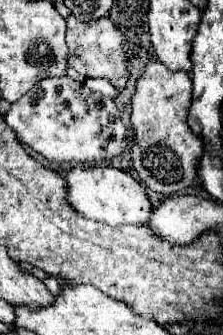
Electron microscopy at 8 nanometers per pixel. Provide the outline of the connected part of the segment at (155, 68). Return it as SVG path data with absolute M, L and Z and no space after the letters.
M149 59L145 71L139 75L135 85L135 93L131 99L131 163L137 171L139 179L147 189L155 193L179 193L187 183L179 177L197 177L195 169L199 163L199 155L203 155L203 141L189 129L187 125L187 109L191 103L191 75L187 71L169 71L159 59Z

